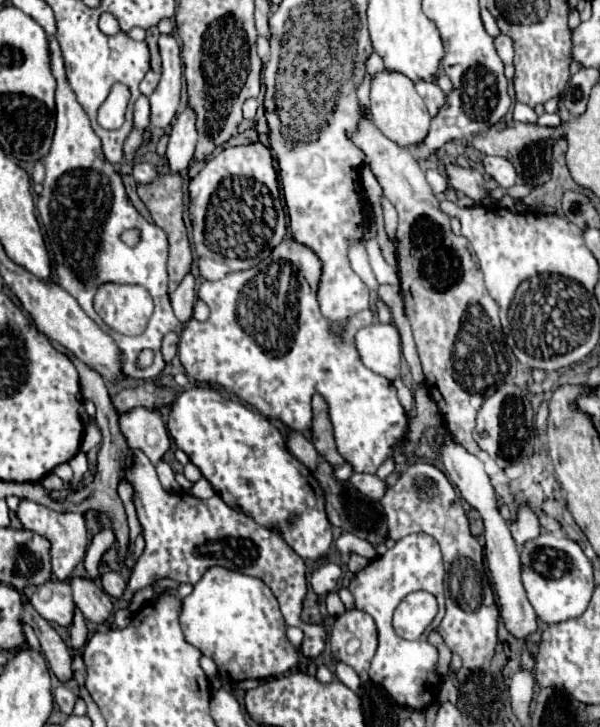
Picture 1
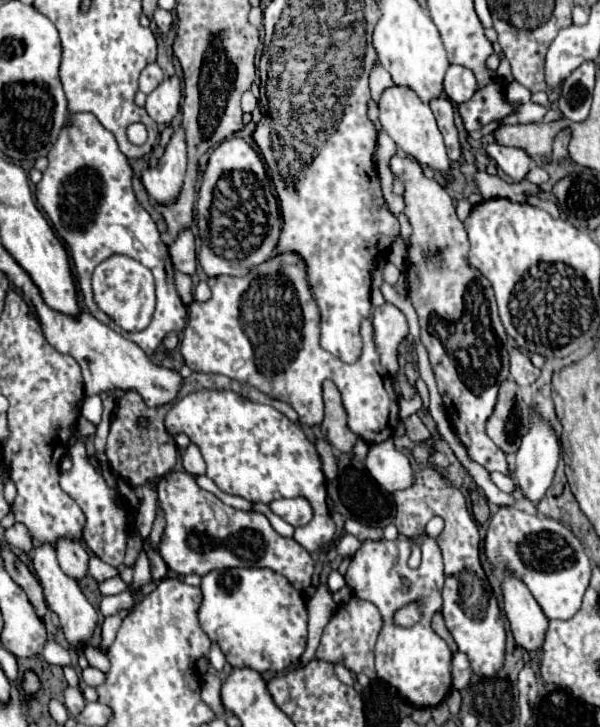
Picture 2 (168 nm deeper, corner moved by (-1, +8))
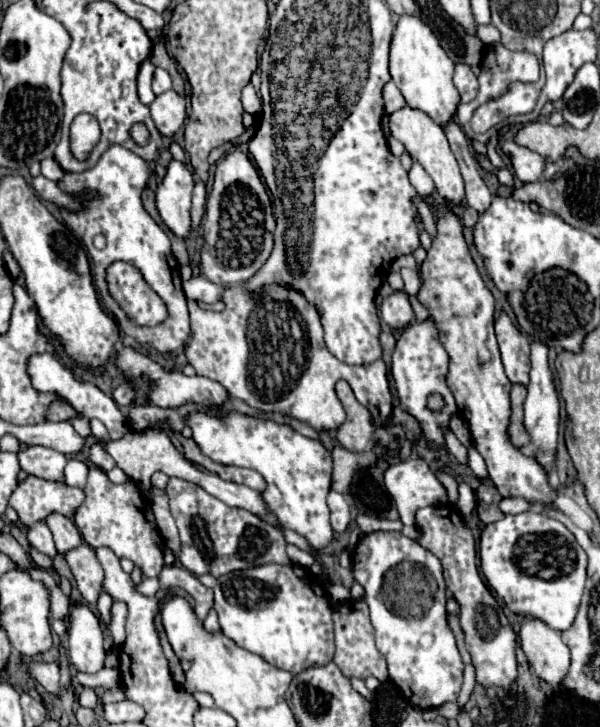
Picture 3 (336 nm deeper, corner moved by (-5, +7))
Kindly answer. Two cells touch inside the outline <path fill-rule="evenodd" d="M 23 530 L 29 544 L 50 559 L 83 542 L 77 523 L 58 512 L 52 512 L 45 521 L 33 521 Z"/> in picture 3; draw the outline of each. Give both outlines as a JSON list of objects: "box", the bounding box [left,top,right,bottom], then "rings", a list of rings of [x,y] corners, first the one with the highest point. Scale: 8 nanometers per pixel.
[{"box":[45,512,83,555],"rings":[[[52,512],[45,521],[52,533],[55,548],[60,555],[64,555],[69,549],[82,544],[83,539],[79,528],[77,528],[77,523],[74,523],[73,519],[67,518],[64,514]]]},{"box":[24,521,58,559],"rings":[[[33,521],[29,527],[24,529],[29,544],[43,554],[47,554],[50,559],[58,555],[55,548],[52,533],[50,532],[46,521]]]}]

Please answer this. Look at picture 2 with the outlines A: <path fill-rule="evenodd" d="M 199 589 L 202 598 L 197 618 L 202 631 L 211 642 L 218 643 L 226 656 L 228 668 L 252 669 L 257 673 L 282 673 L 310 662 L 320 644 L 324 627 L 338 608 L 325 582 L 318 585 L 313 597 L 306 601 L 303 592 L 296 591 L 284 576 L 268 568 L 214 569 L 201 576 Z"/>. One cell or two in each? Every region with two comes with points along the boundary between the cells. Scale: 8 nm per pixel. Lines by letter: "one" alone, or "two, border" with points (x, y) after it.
A: two, border (306, 601), (306, 646), (300, 657), (299, 665)

